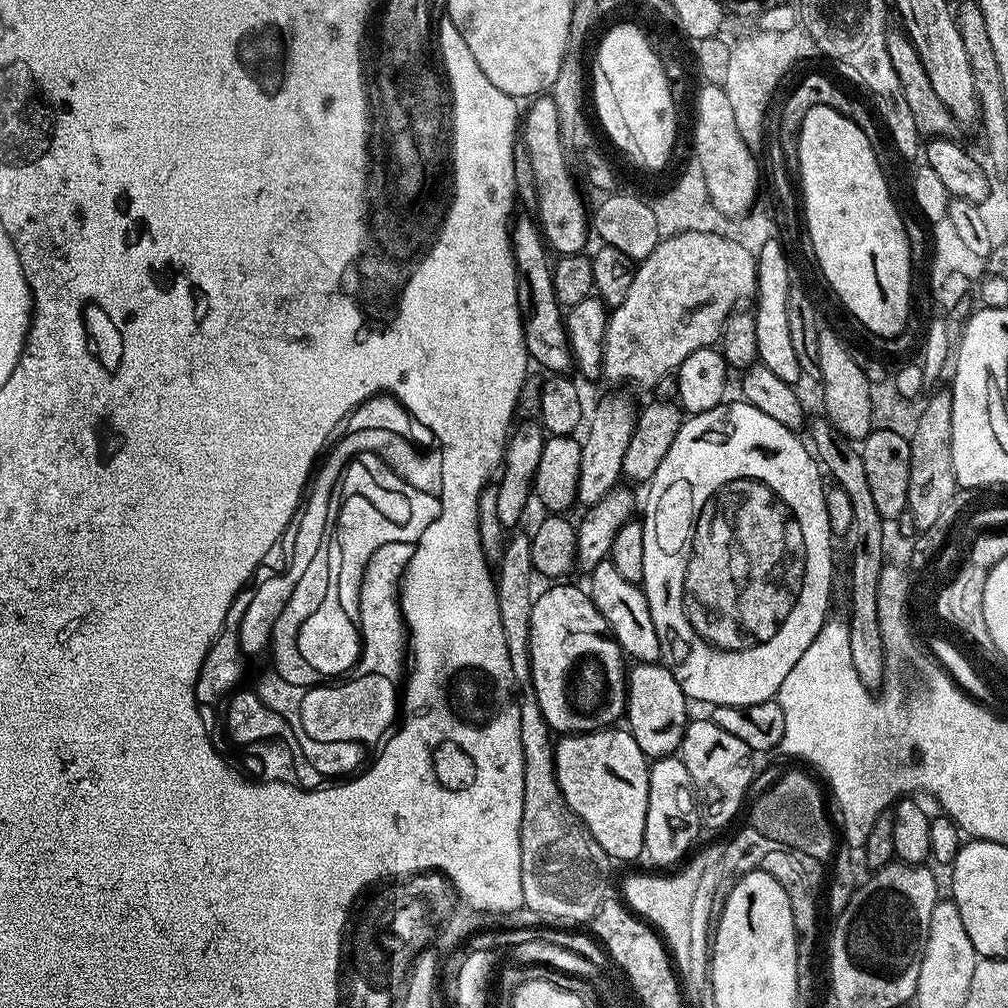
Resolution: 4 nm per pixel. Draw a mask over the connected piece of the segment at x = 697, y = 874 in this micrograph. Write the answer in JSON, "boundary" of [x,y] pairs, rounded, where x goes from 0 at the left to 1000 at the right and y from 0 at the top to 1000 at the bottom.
{"boundary":[[[710,839],[710,841],[700,842],[699,845],[692,845],[678,860],[671,863],[676,863],[676,865],[647,867],[651,869],[621,870],[619,873],[619,889],[617,888],[618,896],[626,901],[635,912],[643,914],[655,926],[669,953],[673,971],[682,991],[684,993],[690,992],[690,994],[697,993],[698,989],[703,987],[704,984],[704,933],[688,933],[687,931],[688,893],[690,893],[692,879],[698,871],[700,859],[704,863],[704,857],[706,859],[713,857],[717,840]]]}

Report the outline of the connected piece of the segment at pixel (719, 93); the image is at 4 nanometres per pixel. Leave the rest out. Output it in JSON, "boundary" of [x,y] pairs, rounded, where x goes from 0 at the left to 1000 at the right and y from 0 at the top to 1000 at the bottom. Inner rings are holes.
{"boundary":[[[698,85],[690,95],[690,155],[694,158],[693,170],[698,176],[697,188],[701,197],[714,212],[730,216],[742,210],[751,201],[750,186],[754,171],[746,156],[743,140],[738,139],[729,123],[728,111],[717,86]]]}

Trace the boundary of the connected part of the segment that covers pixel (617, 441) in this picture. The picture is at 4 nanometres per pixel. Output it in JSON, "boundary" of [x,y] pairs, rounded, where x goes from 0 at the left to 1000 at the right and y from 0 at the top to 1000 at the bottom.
{"boundary":[[[607,387],[604,393],[599,393],[592,399],[588,409],[586,406],[585,416],[582,418],[583,430],[577,433],[575,442],[577,458],[571,486],[571,496],[579,499],[579,502],[591,500],[606,484],[616,479],[617,454],[621,450],[621,442],[625,442],[625,431],[629,431],[633,412],[633,401],[619,389],[622,388]]]}

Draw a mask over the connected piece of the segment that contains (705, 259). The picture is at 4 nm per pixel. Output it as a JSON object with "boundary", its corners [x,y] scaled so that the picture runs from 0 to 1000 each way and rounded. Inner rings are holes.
{"boundary":[[[709,228],[658,235],[651,247],[630,263],[629,280],[625,280],[621,296],[617,296],[612,306],[606,307],[597,347],[598,376],[603,376],[607,383],[632,381],[635,385],[647,387],[658,372],[670,370],[688,347],[707,344],[728,307],[737,298],[745,299],[749,292],[750,256],[744,247]]]}

